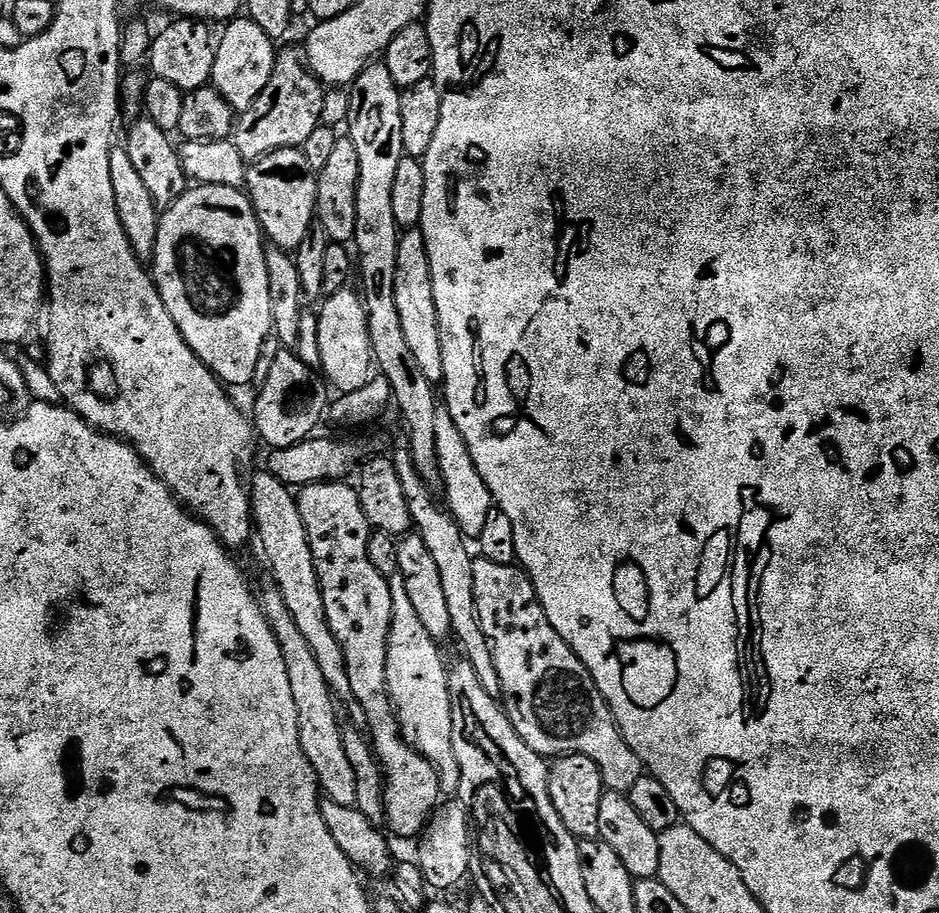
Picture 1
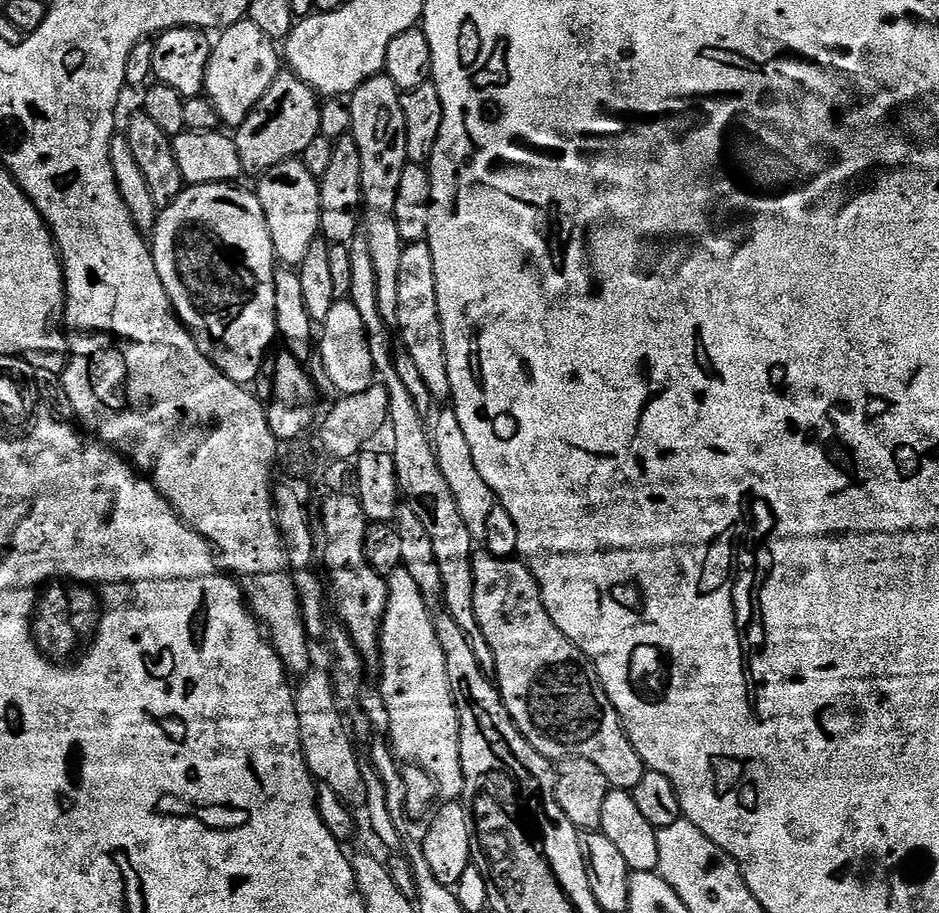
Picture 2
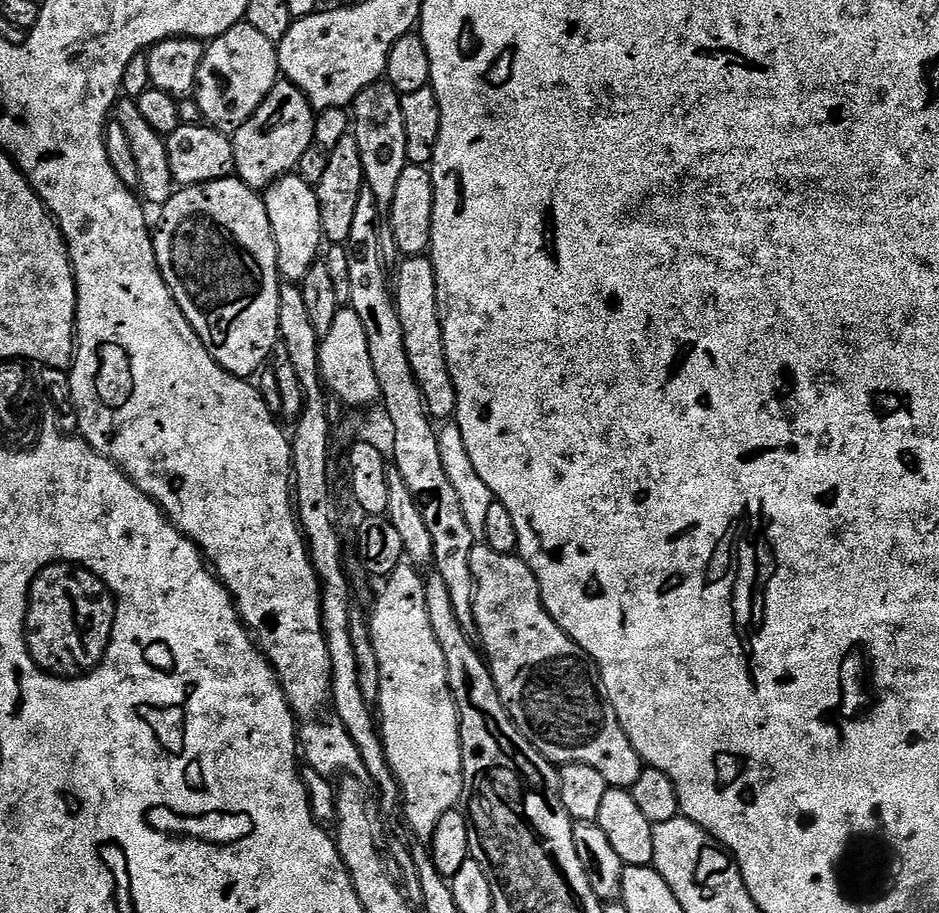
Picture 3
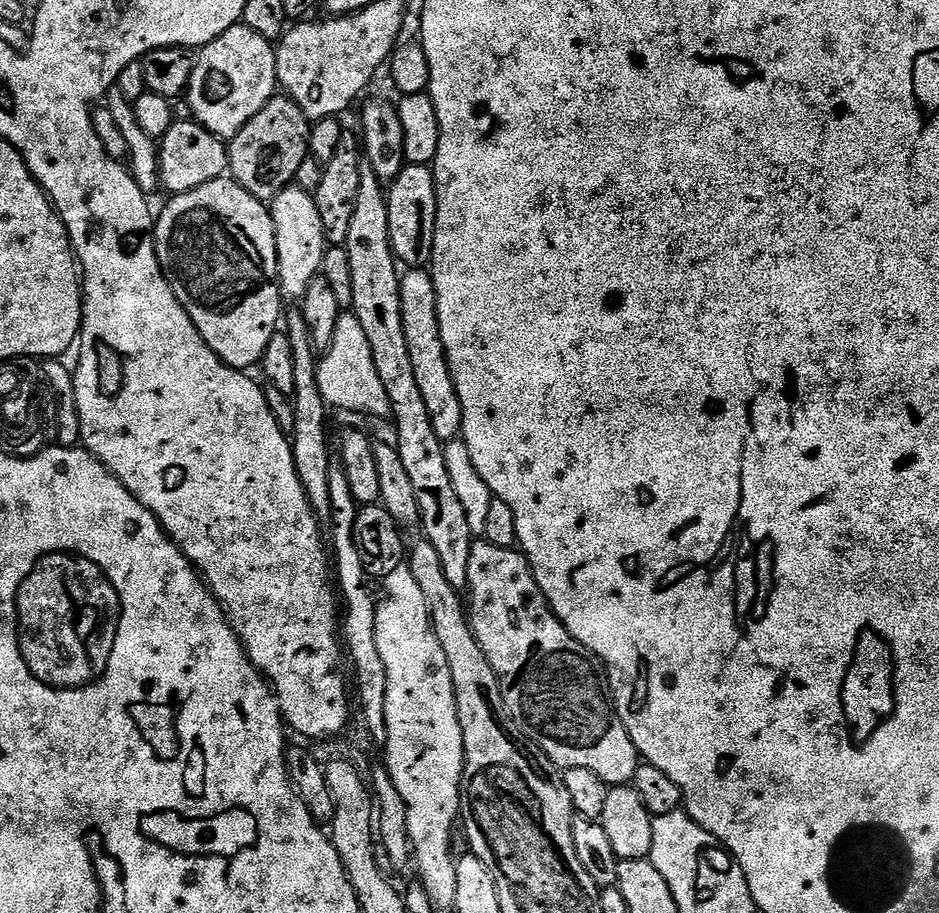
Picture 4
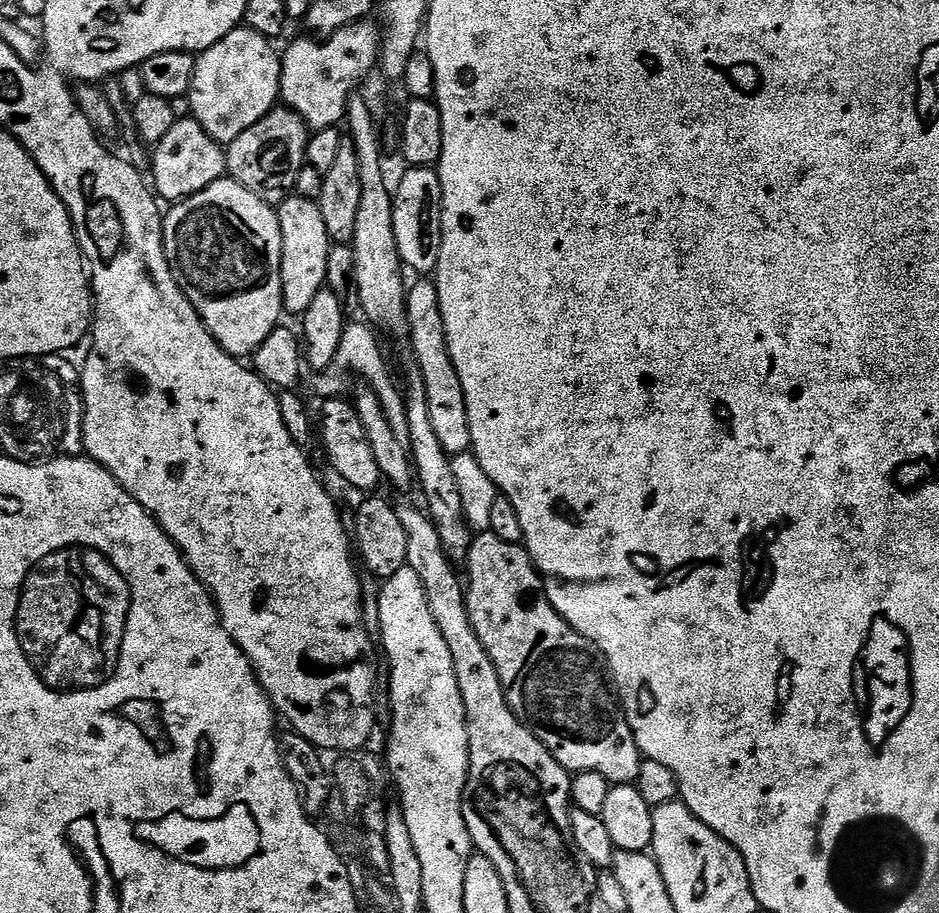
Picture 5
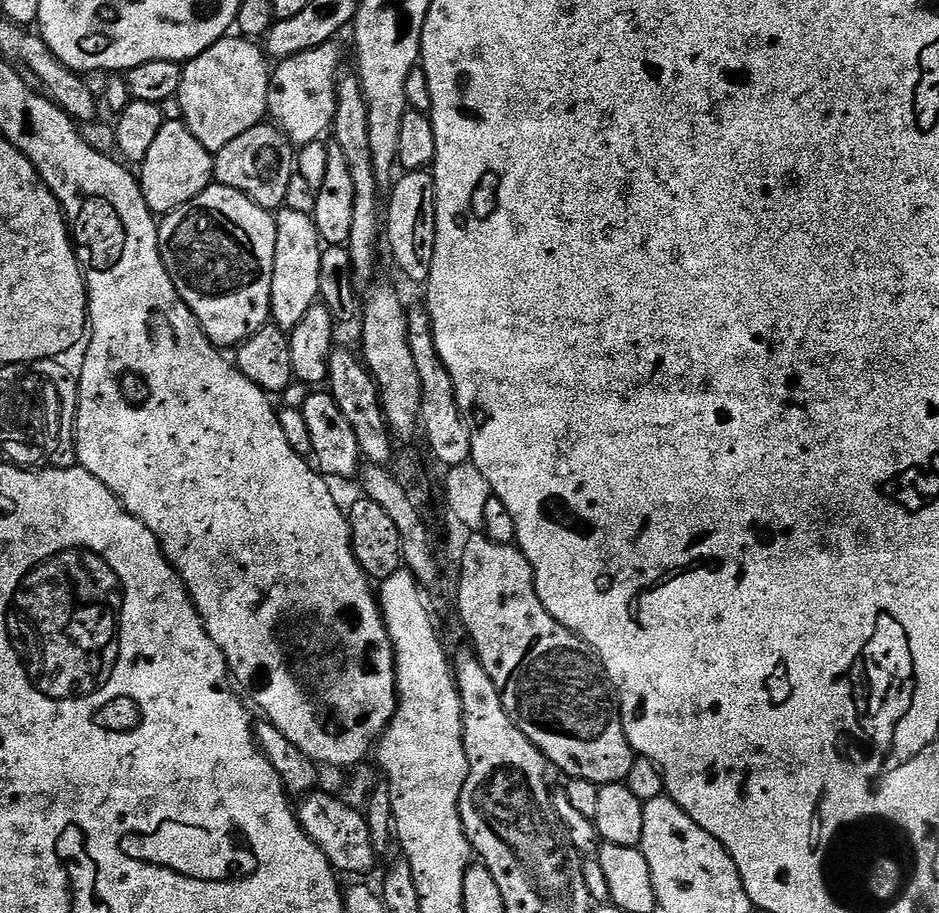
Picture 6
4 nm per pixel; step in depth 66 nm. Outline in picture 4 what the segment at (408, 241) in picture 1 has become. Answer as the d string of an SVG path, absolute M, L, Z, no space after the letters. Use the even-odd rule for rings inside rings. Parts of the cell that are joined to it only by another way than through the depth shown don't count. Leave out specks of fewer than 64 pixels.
M427 267L408 268L400 277L400 297L402 298L402 330L406 330L406 346L410 349L410 363L414 365L414 379L418 381L422 402L426 402L426 414L430 414L430 426L434 426L434 434L438 434L441 442L457 439L464 426L462 402L458 398L458 390L454 386L454 378L450 374L450 366L442 346L442 334L438 326L438 298L431 271Z

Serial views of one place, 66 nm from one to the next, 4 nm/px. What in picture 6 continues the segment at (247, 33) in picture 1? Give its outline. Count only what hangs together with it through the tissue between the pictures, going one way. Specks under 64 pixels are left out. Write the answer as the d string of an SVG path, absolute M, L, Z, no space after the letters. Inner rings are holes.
M229 34L224 39L214 42L214 46L210 46L193 60L187 61L183 70L178 97L182 119L188 125L188 129L196 135L198 142L202 142L206 151L213 154L220 152L222 146L226 146L226 142L234 142L238 134L246 134L246 130L261 123L269 115L268 87L272 84L270 60L255 39Z

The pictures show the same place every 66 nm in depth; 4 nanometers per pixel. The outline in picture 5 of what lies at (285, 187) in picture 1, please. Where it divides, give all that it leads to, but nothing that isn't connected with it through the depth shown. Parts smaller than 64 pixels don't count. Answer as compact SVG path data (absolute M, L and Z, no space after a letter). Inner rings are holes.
M308 198L285 199L276 212L278 225L278 267L280 303L283 311L302 314L325 287L330 241L317 205Z

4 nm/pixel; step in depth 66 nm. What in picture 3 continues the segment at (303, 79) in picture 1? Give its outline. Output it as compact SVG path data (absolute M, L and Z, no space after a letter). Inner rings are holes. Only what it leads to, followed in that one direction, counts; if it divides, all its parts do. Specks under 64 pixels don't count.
M277 79L258 110L231 137L235 175L247 188L263 190L281 176L295 173L302 154L314 147L316 117L312 103L298 86Z

